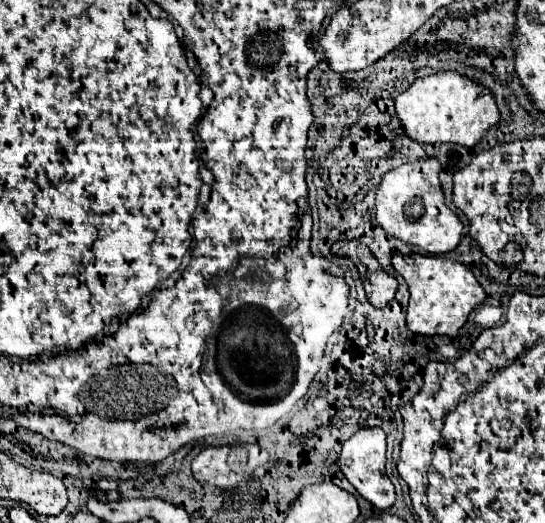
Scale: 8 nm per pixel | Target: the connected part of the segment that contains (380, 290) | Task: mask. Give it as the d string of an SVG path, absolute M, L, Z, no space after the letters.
M340 240L332 246L332 254L350 258L356 264L368 302L374 308L386 308L394 300L394 292L398 288L396 278L382 272L382 266L378 264L378 260L370 254L370 250L362 242Z

